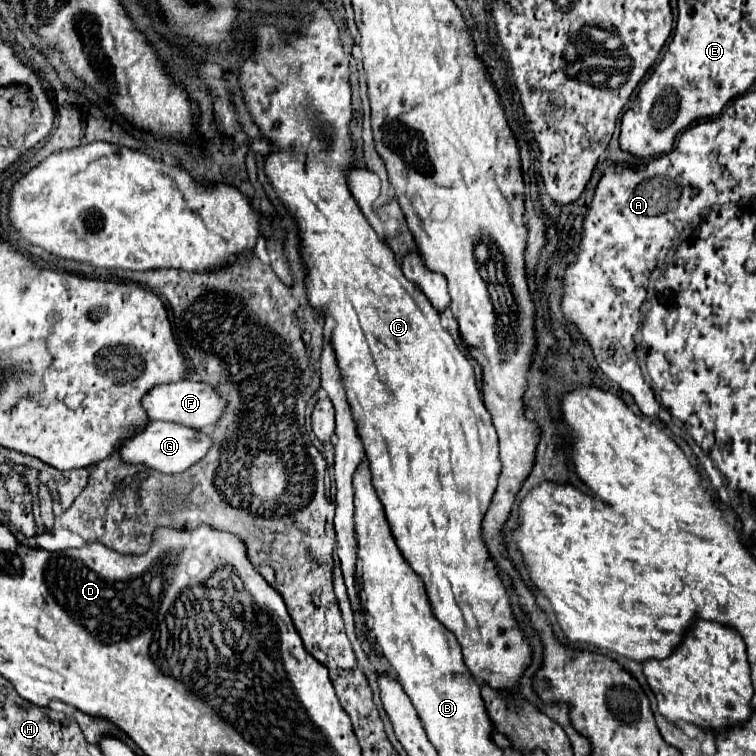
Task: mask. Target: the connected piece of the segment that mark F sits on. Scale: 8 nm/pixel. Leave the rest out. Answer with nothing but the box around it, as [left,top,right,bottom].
[142,380,226,428]

